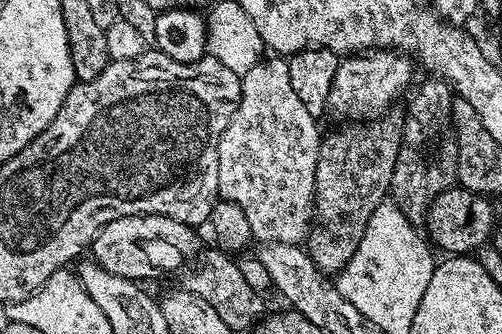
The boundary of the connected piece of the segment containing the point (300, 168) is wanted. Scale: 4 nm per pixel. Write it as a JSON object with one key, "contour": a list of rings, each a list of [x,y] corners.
{"contour":[[[263,57],[242,75],[243,88],[233,117],[217,140],[219,157],[219,193],[239,205],[249,220],[255,239],[263,243],[302,244],[311,230],[315,214],[315,178],[321,132],[316,116],[301,105],[301,97],[289,81],[289,62],[283,57]]]}

